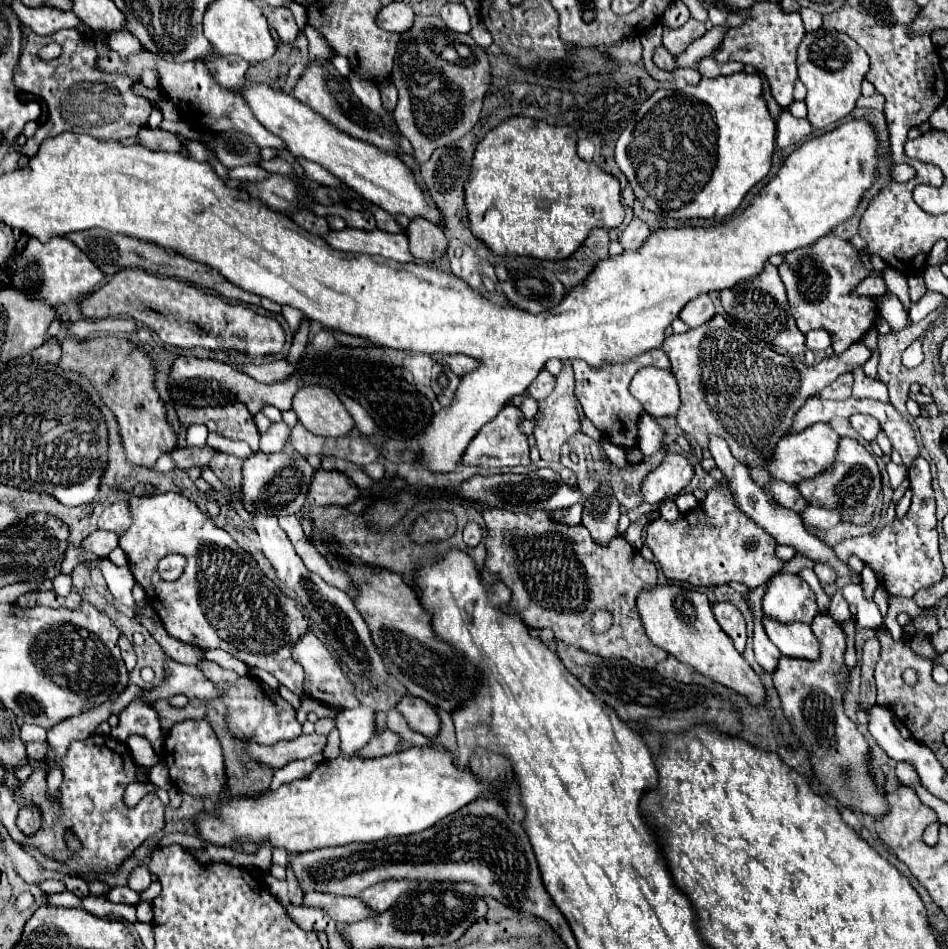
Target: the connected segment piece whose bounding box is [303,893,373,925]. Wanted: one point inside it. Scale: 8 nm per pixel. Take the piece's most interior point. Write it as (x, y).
(345, 910)

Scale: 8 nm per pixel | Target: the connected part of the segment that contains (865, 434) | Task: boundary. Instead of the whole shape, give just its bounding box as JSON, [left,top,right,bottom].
[849,415,881,441]

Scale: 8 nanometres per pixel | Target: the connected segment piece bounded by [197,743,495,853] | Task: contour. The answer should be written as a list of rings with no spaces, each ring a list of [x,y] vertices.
[[[437,743],[423,747],[403,745],[399,753],[383,755],[379,759],[363,759],[363,757],[347,759],[339,755],[333,761],[319,763],[311,775],[281,785],[279,791],[267,791],[257,799],[239,797],[227,801],[225,805],[219,807],[217,813],[201,815],[197,827],[205,843],[213,843],[219,847],[237,841],[241,843],[253,841],[257,845],[261,845],[263,841],[271,841],[273,847],[283,847],[289,853],[305,853],[309,849],[337,847],[347,843],[369,843],[369,841],[381,841],[385,837],[413,835],[425,831],[427,827],[433,827],[439,819],[459,811],[467,803],[479,797],[493,797],[493,795],[495,787],[479,781],[471,773],[471,769],[459,769],[455,765],[453,753],[443,745]]]

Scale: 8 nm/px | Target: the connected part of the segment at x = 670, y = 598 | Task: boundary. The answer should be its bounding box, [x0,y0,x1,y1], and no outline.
[637,585,765,707]

